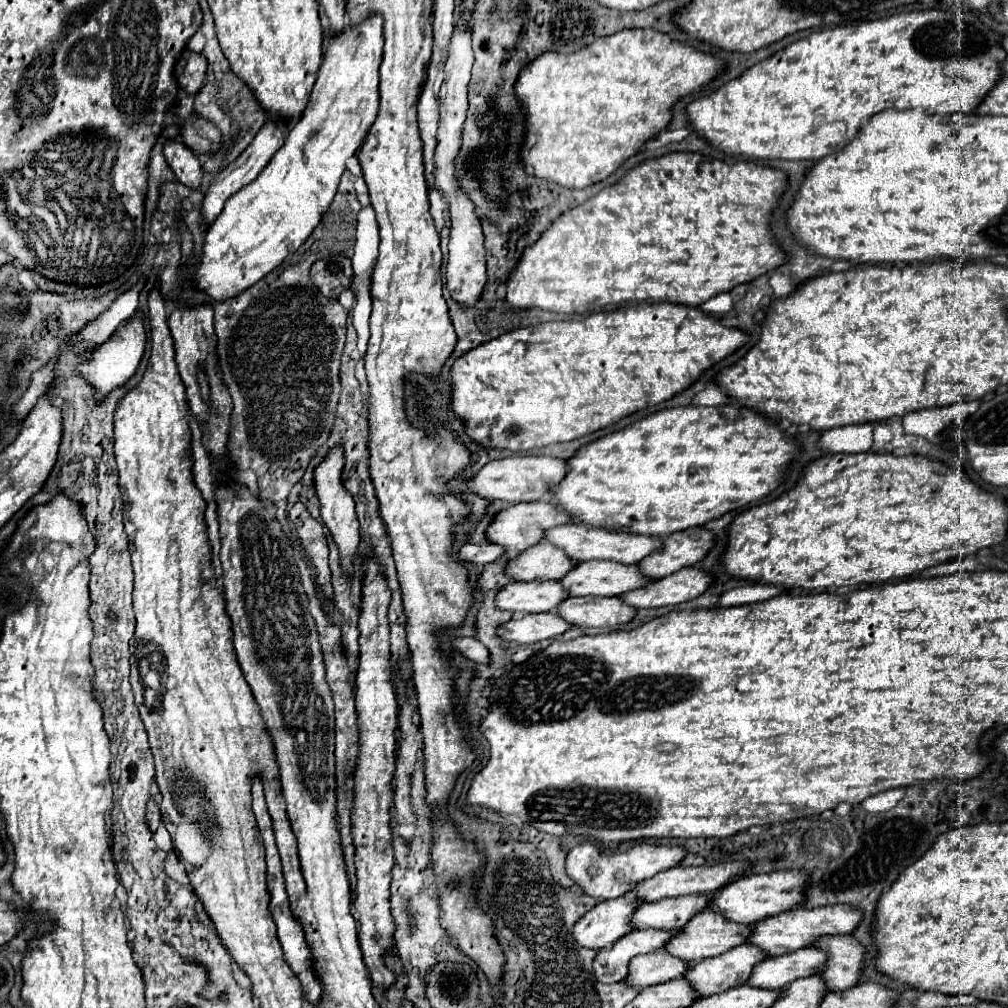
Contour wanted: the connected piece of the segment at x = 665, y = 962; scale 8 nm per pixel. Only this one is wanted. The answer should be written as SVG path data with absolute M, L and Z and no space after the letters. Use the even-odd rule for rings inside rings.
M663 949L639 955L631 961L631 973L627 975L627 983L635 983L635 987L645 989L657 983L671 981L675 977L683 977L689 969L687 965L687 961L673 957Z

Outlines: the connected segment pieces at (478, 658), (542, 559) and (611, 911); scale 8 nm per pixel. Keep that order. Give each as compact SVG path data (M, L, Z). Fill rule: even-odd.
M455 637L453 647L459 653L463 653L467 659L471 659L475 663L481 663L481 665L489 665L489 651L481 641L471 639L471 637Z
M541 541L537 547L529 547L517 559L513 559L507 567L507 573L517 581L549 581L563 579L575 561L565 555L563 549Z
M625 895L613 901L603 901L597 907L593 907L583 919L579 919L579 923L573 929L573 937L581 947L589 947L589 949L607 949L611 947L615 941L619 941L621 937L629 935L635 927L633 923L633 913L637 911L637 907L641 905L639 899L635 899L633 895Z

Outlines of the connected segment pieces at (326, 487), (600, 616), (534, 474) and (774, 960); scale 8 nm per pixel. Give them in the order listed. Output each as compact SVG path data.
M335 447L335 449L331 449L329 457L315 469L315 491L317 491L319 501L321 501L321 517L323 517L325 525L329 527L329 531L331 531L331 535L333 535L337 547L339 547L341 565L343 565L345 573L351 573L353 571L351 557L353 557L353 553L357 549L357 543L359 543L359 521L357 521L357 515L355 515L353 497L343 487L341 471L343 471L343 449Z
M569 597L557 607L557 613L579 627L615 627L627 625L637 609L619 597Z
M507 457L499 461L489 461L467 487L485 499L503 499L509 503L539 501L549 493L551 485L559 485L567 475L567 461L555 457Z
M809 947L807 951L787 953L781 957L769 957L753 969L747 985L763 989L783 989L787 985L777 985L777 983L793 983L795 979L819 975L825 963L827 963L827 953L815 947Z

